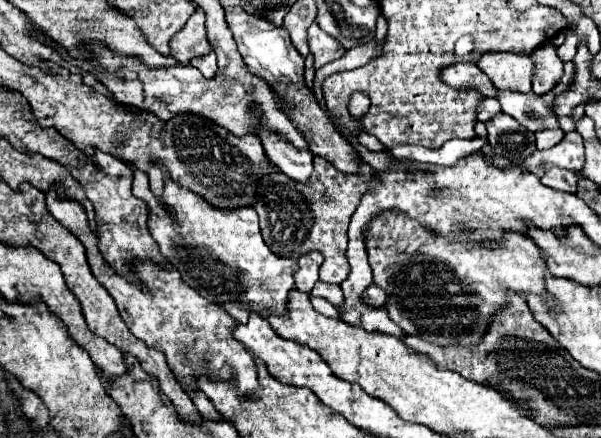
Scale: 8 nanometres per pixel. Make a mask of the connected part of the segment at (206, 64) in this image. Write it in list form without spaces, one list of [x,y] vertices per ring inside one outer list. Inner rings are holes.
[[[211,51],[209,55],[205,55],[205,57],[195,57],[193,61],[191,61],[191,65],[193,67],[197,67],[201,73],[203,73],[203,77],[207,77],[207,79],[211,79],[211,77],[215,77],[215,73],[217,73],[217,59],[215,59],[215,53]]]

